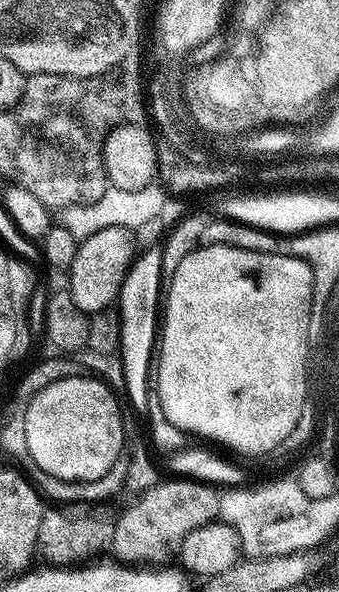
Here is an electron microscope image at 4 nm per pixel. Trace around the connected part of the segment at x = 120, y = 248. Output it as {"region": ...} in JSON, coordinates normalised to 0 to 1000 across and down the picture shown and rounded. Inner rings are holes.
{"region":[[[351,382],[292,389],[260,404],[236,407],[209,454],[209,492],[233,524],[271,530],[336,512],[354,497],[357,473],[378,463],[395,426],[395,394]]]}

